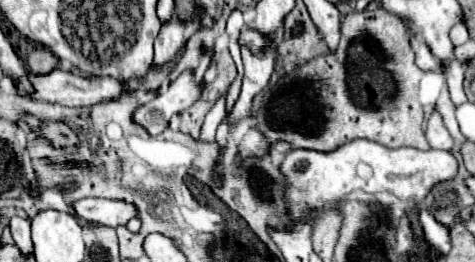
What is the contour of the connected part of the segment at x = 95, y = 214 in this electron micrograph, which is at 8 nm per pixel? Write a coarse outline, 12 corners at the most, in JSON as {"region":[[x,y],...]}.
{"region":[[80,199],[78,217],[126,225],[138,207],[122,199]]}

